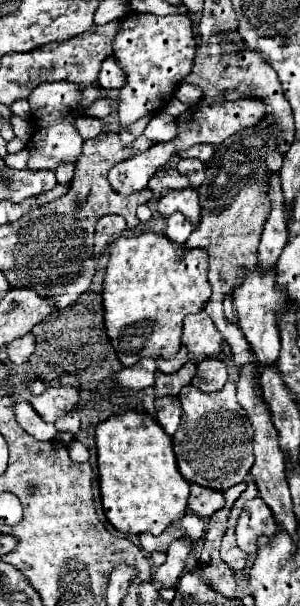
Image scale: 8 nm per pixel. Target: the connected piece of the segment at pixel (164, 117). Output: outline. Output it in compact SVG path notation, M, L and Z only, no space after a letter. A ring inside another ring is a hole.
M157 112L157 116L151 118L149 128L145 128L145 132L151 132L149 138L161 142L161 140L173 140L177 138L177 124L175 118L169 116L167 112Z

